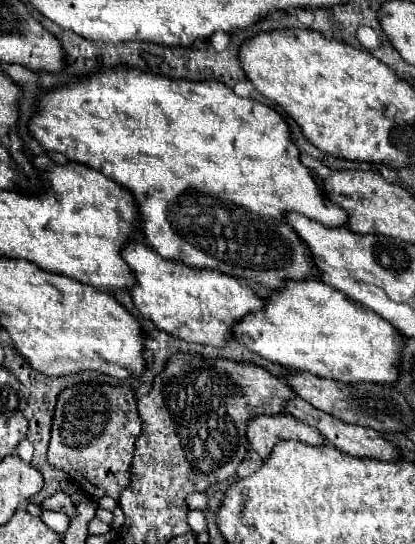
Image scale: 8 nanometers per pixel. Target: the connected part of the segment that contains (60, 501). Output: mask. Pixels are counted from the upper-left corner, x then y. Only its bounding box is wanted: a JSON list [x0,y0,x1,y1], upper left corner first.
[41,491,75,517]

